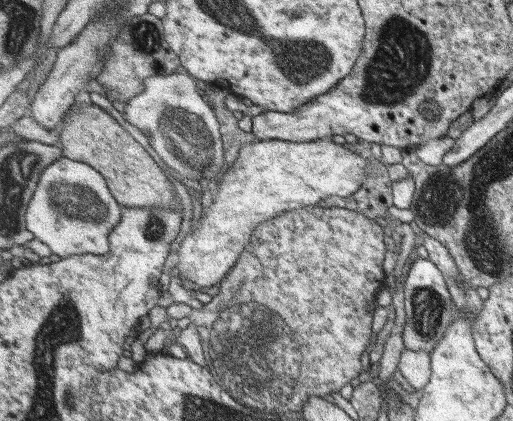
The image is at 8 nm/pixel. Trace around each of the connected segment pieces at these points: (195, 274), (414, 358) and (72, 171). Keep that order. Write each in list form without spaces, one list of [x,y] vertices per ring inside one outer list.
[[[328,138],[307,143],[263,140],[247,144],[241,148],[239,157],[235,159],[232,167],[223,173],[223,179],[219,181],[219,188],[216,188],[211,204],[205,206],[203,219],[198,220],[197,229],[193,228],[184,239],[179,240],[179,247],[175,248],[175,256],[178,256],[175,271],[199,287],[211,287],[222,283],[229,275],[229,271],[235,267],[235,263],[239,262],[241,252],[247,248],[245,242],[251,240],[251,234],[261,222],[273,219],[273,216],[285,210],[318,206],[317,202],[325,196],[347,197],[353,194],[367,178],[367,159],[373,157],[358,156],[343,146],[334,144]]]
[[[403,349],[397,361],[399,374],[405,378],[407,384],[413,388],[420,390],[423,385],[429,381],[429,354],[423,350]]]
[[[67,157],[51,163],[25,216],[26,228],[61,259],[71,255],[105,255],[111,251],[111,231],[119,225],[123,205],[111,194],[107,180],[96,168]]]

